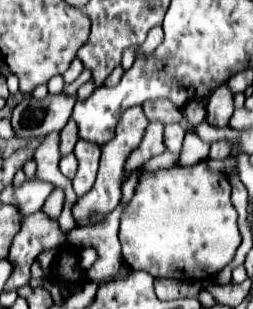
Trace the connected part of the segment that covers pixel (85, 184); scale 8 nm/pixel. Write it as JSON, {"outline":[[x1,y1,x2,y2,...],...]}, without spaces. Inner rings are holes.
{"outline":[[78,140,76,148,74,148,74,154,78,158,78,172,72,180,72,186,74,186,74,192,76,196,84,196,94,180,96,180,96,170,98,170,98,160,100,160,100,146,92,146,90,142,84,142,84,140]]}

